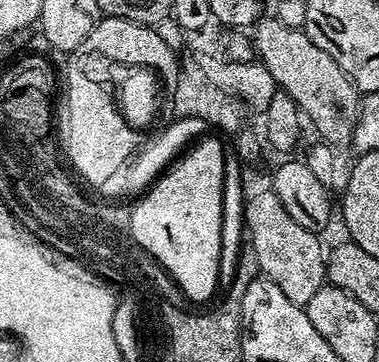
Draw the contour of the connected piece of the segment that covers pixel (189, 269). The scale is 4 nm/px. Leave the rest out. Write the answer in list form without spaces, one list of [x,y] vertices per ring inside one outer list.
[[[209,139],[194,143],[168,171],[158,176],[148,191],[136,201],[138,204],[132,205],[130,214],[135,242],[152,259],[169,264],[169,269],[177,275],[179,286],[184,286],[188,295],[208,295],[211,274],[220,272],[221,207],[227,167],[220,142]]]

